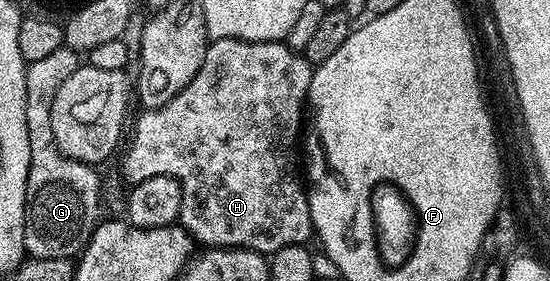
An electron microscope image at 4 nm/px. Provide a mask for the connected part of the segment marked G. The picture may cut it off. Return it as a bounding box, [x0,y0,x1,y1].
[24,48,100,259]

